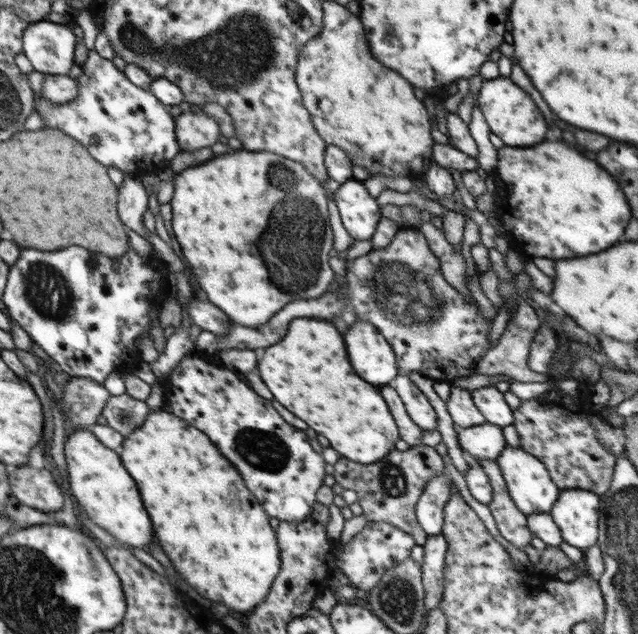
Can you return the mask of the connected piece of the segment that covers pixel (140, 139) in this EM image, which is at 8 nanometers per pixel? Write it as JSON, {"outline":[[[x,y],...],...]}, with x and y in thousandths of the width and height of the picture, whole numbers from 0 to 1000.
{"outline":[[[147,79],[139,80],[138,95],[132,101],[132,114],[122,121],[124,151],[100,164],[80,161],[72,150],[56,155],[56,177],[64,181],[71,199],[91,202],[113,211],[122,224],[138,230],[150,252],[163,262],[185,265],[194,273],[221,270],[249,270],[282,240],[279,237],[279,213],[273,183],[260,174],[257,162],[251,164],[238,144],[213,136],[194,112],[185,110],[176,96],[158,91]]]}

